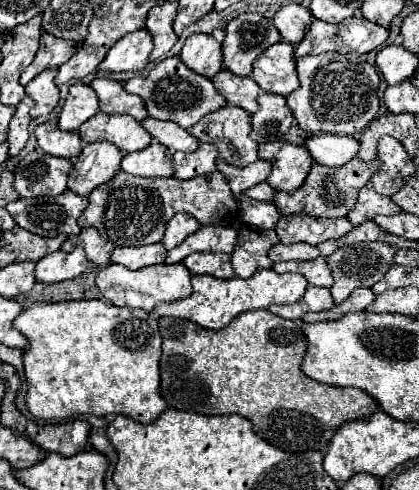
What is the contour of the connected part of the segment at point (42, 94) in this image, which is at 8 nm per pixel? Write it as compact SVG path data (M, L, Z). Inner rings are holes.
M56 68L40 72L32 82L26 84L26 94L36 102L32 108L32 118L38 118L42 114L50 114L58 106L58 88L54 84Z

